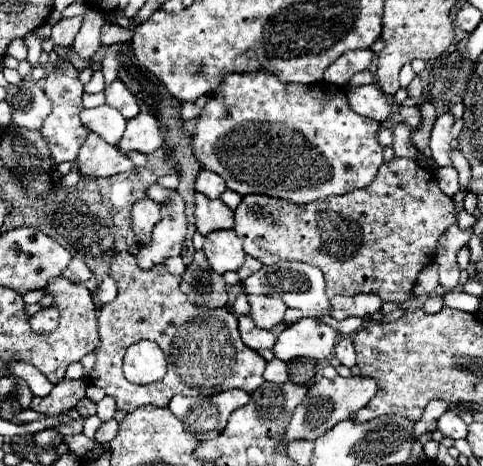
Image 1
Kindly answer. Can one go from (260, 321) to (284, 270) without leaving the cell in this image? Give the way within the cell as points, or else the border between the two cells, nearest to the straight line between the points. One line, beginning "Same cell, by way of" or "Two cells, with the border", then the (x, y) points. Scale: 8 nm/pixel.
Two cells, with the border (247, 294), (280, 297), (285, 302), (285, 305), (288, 308)

